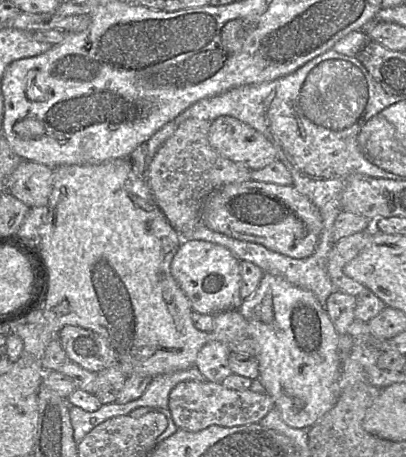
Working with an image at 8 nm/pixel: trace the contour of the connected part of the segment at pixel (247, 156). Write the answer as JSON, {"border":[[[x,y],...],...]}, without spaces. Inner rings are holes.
{"border":[[[231,116],[212,121],[209,142],[221,156],[251,171],[278,160],[276,149],[262,133]]]}

